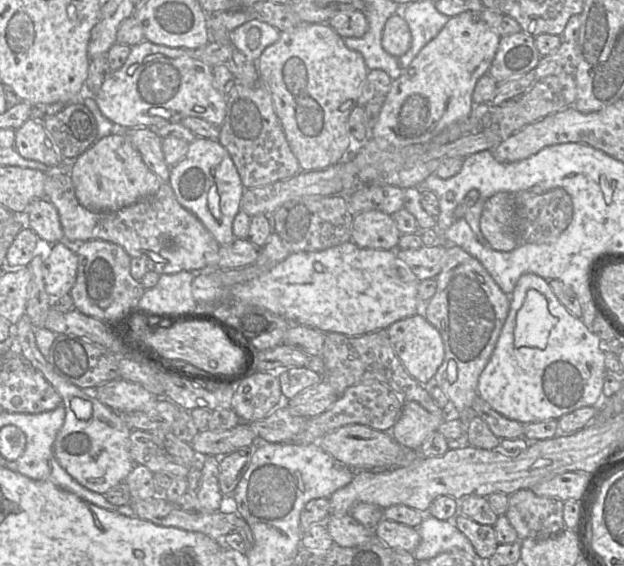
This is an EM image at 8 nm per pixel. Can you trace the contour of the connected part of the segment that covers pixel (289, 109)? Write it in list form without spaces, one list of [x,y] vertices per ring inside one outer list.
[[[327,23],[301,24],[293,30],[281,32],[278,41],[273,45],[268,46],[263,51],[262,55],[256,62],[256,66],[259,73],[260,82],[271,93],[276,115],[278,116],[281,126],[284,130],[288,144],[299,162],[300,171],[323,170],[344,160],[346,157],[352,156],[349,152],[349,147],[351,145],[351,133],[348,129],[348,119],[354,107],[357,105],[358,98],[361,93],[361,88],[369,71],[366,66],[364,57],[360,52],[349,49],[345,45],[343,37],[341,37]]]

